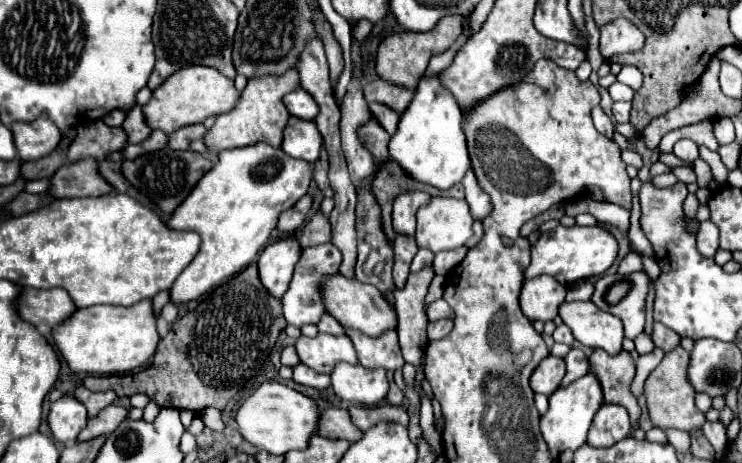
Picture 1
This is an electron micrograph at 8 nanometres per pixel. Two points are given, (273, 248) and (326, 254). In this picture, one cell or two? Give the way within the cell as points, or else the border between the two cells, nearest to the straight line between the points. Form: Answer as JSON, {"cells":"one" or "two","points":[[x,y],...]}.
{"cells":"two","points":[[281,300],[288,290],[293,277],[294,267],[298,263],[303,248]]}

